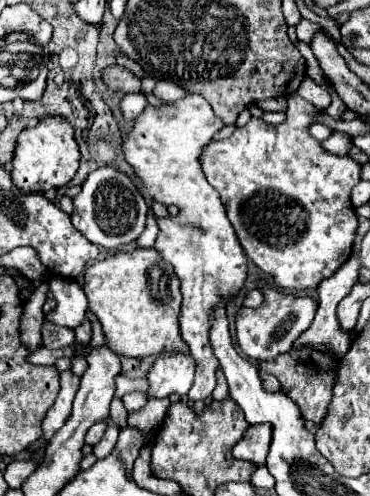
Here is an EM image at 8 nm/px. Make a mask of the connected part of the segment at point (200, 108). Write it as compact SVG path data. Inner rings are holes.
M186 94L184 98L170 102L170 104L162 104L162 106L146 106L146 110L134 120L132 130L124 136L122 140L122 152L126 162L134 168L134 174L138 176L144 194L148 194L152 200L162 202L162 204L176 204L180 208L178 216L170 216L170 218L156 218L158 222L158 238L154 242L154 250L174 266L174 272L180 278L180 290L184 294L184 302L180 308L180 330L182 330L182 338L184 342L188 342L188 348L192 352L192 356L196 358L196 378L194 378L194 386L190 388L190 400L194 402L204 400L212 394L216 387L216 370L220 368L218 358L214 356L214 350L210 346L210 322L212 322L212 314L216 310L216 306L220 302L232 302L240 288L244 286L246 280L246 270L248 270L248 260L244 256L244 250L236 238L234 228L230 226L228 218L226 218L226 210L220 202L218 192L208 184L208 180L204 178L204 172L200 168L198 156L202 152L202 148L214 138L214 134L218 134L224 128L224 122L214 114L212 106L198 94Z

